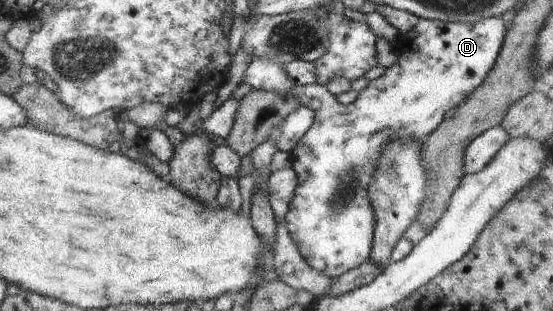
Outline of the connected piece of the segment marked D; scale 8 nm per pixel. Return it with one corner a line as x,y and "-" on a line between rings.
499,17
496,18
482,18
476,23
469,24
466,22
443,22
440,20
429,20
426,18
419,18
419,22
405,35
405,45
410,45
412,51
403,51
399,55
397,63
389,68
382,69
379,73
379,76
374,78
374,80
367,83
367,87
358,94
357,98
353,103
343,106
337,101
337,98
327,89
325,86
311,84
311,85
297,85
295,81
291,81
287,77
287,71
285,71
285,63
277,63
277,61
263,61
263,59
253,59
245,73
243,75
243,83
247,83
249,87
253,87
255,90
265,90
265,91
275,91
275,93
287,93
291,97
297,99
297,103
303,107
308,107
313,110
315,113
315,121
313,125
309,128
309,131
303,135
303,139
295,145
295,147
290,151
291,155
294,156
293,161
293,171
297,175
297,187
295,187
295,195
293,199
289,201
289,211
287,211
285,216
285,223
287,223
287,229
293,237
299,253
303,255
303,259
307,261
307,265
317,271
317,273
323,273
325,277
329,279
335,279
340,275
343,275
346,271
353,269
354,267
359,267
362,263
365,263
370,258
373,234
375,229
375,215
373,215
373,207
371,207
371,201
369,201
369,185
373,181
373,173
377,169
376,165
379,163
379,157
383,153
383,149
387,147
387,141
401,141
405,138
415,138
416,140
421,141
425,139
432,132
435,132
435,129
445,120
445,113
450,109
459,108
465,101
468,99
468,96
485,81
487,75
491,72
491,69
494,67
495,61
499,56
505,35
506,30
508,29
506,25

